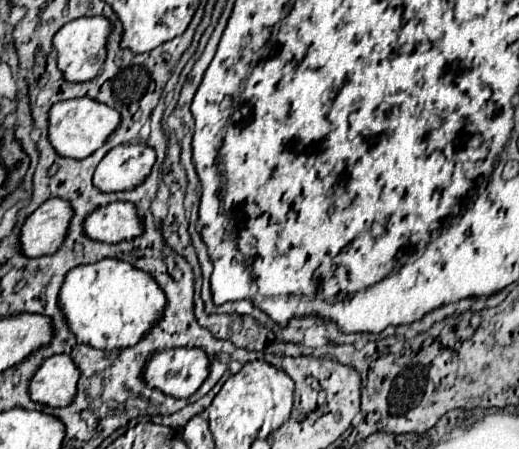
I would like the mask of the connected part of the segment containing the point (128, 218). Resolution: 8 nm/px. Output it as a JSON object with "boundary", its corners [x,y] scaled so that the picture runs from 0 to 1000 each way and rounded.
{"boundary":[[[222,448],[187,461],[160,492],[160,514],[171,532],[225,541],[249,528],[264,528],[264,519],[272,519],[272,501],[264,501],[264,465],[256,465],[256,452]]]}

